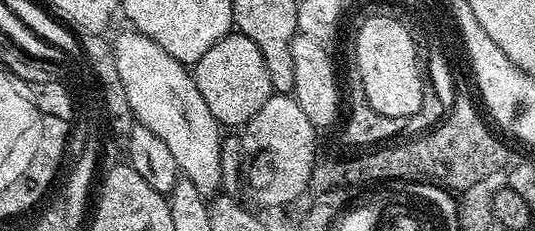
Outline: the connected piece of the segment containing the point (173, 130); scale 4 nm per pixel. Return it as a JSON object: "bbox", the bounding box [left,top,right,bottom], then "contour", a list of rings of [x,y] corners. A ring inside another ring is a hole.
{"bbox":[113,28,223,196],"contour":[[[127,28],[124,34],[119,34],[113,38],[115,51],[116,70],[120,77],[120,82],[124,88],[124,94],[128,100],[128,106],[132,115],[142,125],[148,126],[161,140],[165,140],[165,148],[169,148],[173,160],[177,160],[179,172],[182,177],[187,178],[204,196],[214,196],[220,193],[222,187],[221,174],[221,148],[223,138],[221,137],[221,127],[218,120],[209,112],[209,107],[205,105],[205,99],[201,92],[197,92],[194,73],[183,63],[173,60],[165,48],[149,36],[139,33],[134,28]]]}

